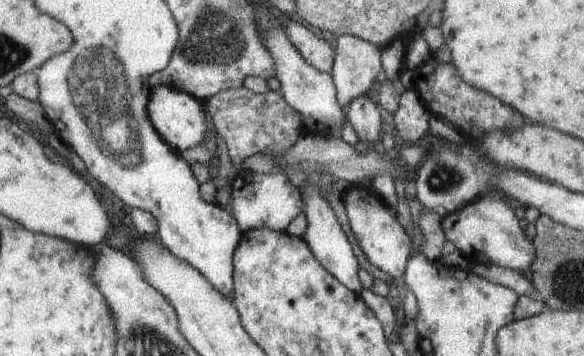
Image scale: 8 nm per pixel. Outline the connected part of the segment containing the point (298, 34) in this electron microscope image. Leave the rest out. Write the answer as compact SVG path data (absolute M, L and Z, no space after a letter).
M292 16L284 29L288 40L297 48L302 58L320 72L331 74L335 51L322 37L316 36L307 25Z

